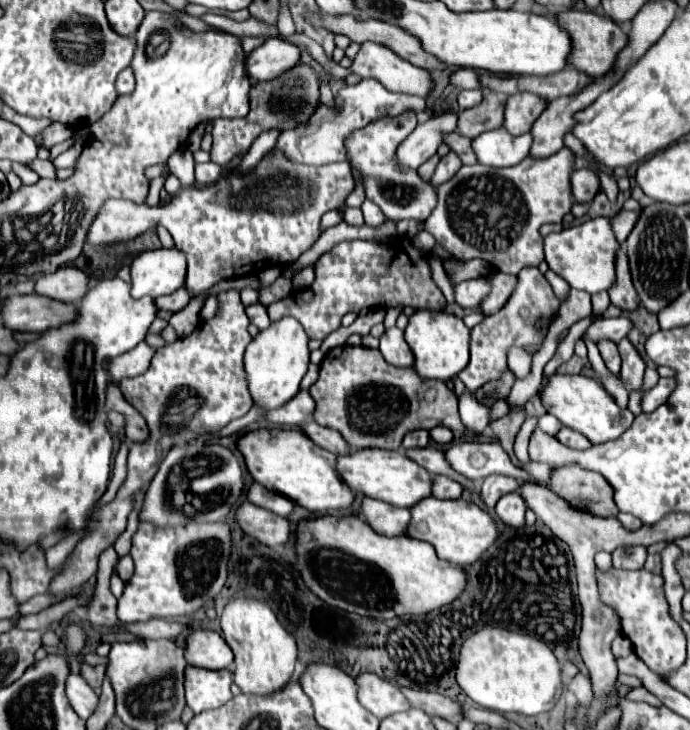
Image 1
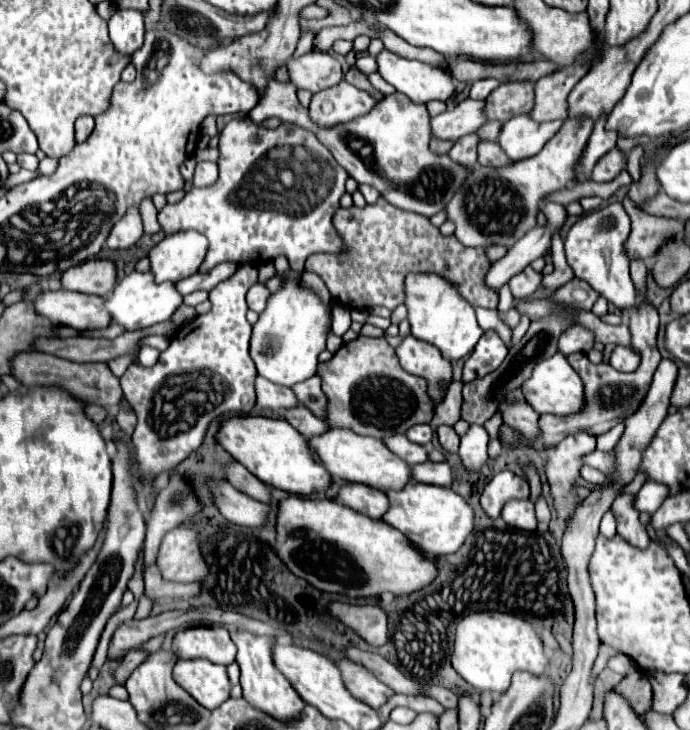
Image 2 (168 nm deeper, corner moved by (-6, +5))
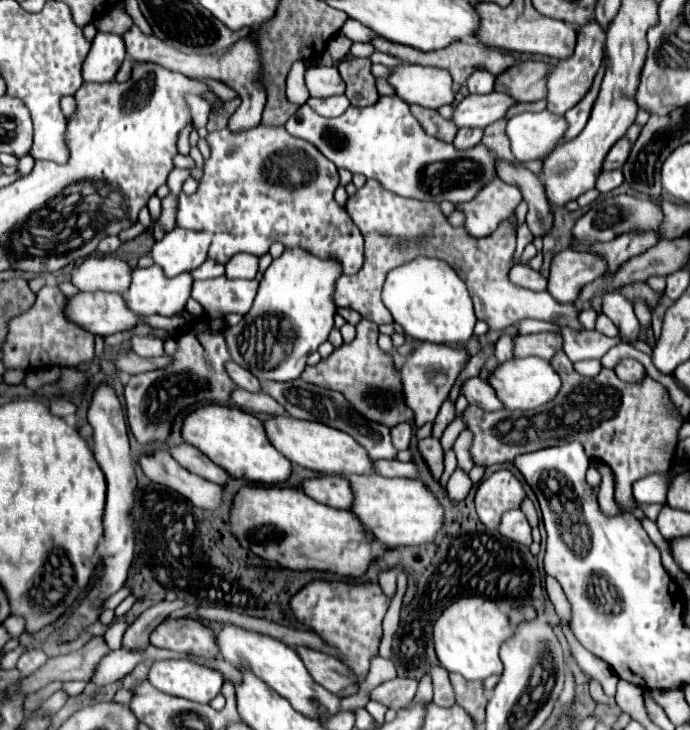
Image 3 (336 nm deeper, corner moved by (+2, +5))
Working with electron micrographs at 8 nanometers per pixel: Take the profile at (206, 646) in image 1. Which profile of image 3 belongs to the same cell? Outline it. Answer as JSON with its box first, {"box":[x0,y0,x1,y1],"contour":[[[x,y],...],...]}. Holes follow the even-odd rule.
{"box":[150,618,218,656],"contour":[[[166,618],[150,632],[150,644],[196,656],[218,656],[212,630],[194,618]]]}

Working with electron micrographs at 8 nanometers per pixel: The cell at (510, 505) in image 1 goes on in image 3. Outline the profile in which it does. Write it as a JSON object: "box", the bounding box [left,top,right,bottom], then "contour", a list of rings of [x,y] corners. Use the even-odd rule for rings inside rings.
{"box":[500,510,532,546],"contour":[[[510,510],[502,516],[500,522],[500,534],[512,542],[518,542],[522,546],[532,544],[532,534],[530,534],[530,524],[522,510]]]}

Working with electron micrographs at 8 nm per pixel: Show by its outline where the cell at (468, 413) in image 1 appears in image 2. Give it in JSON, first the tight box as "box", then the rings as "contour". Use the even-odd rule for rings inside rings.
{"box":[460,424,488,472],"contour":[[[470,424],[468,432],[460,440],[460,458],[468,472],[478,472],[480,466],[486,462],[488,452],[488,432],[482,424]]]}

